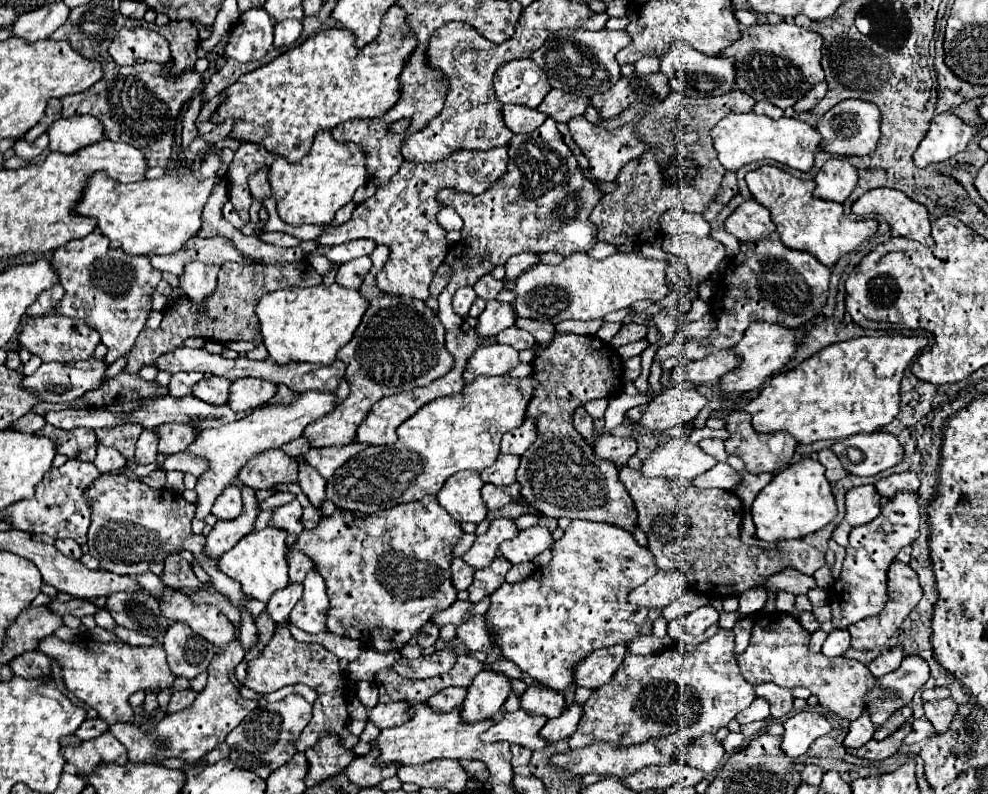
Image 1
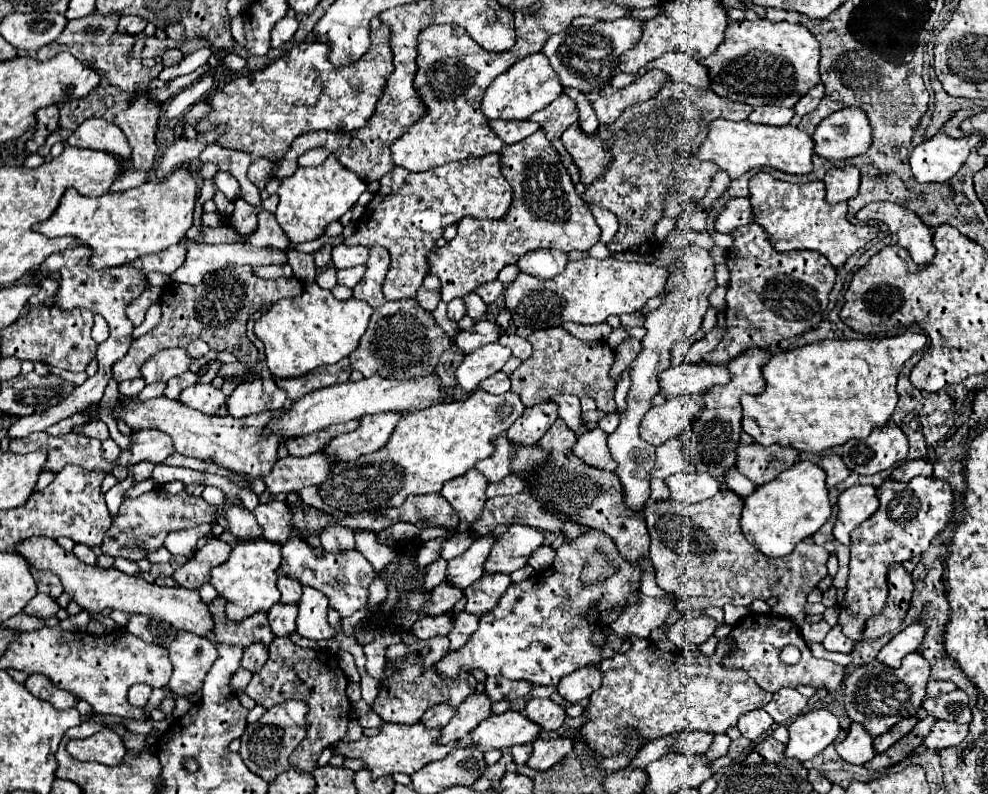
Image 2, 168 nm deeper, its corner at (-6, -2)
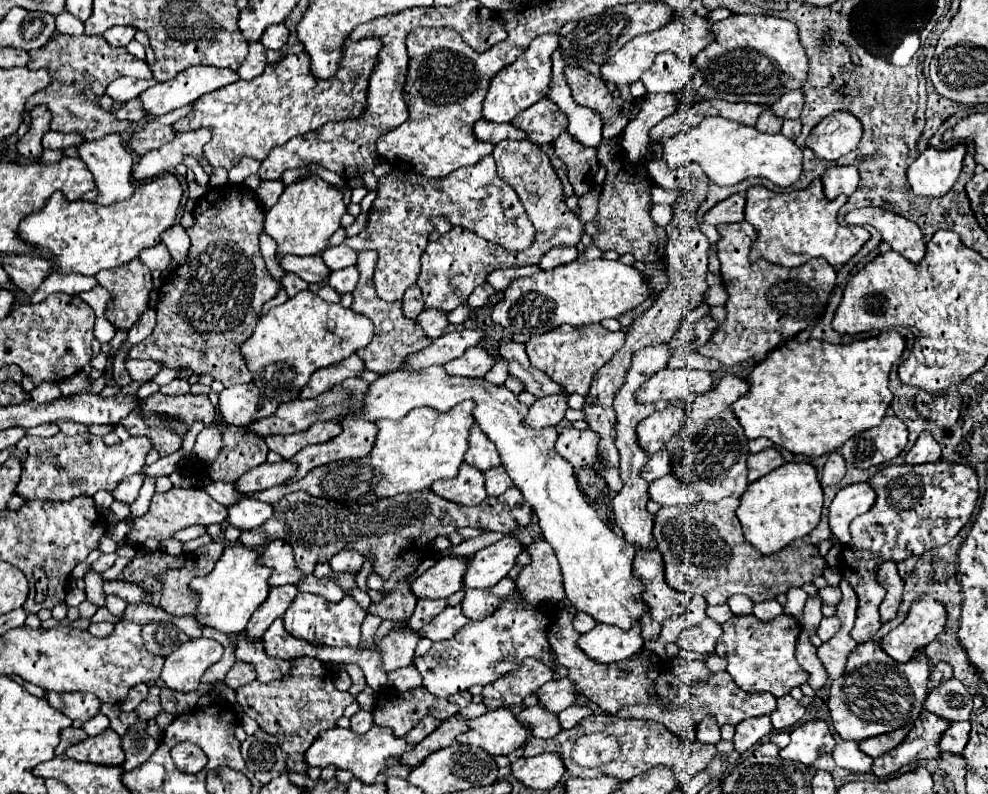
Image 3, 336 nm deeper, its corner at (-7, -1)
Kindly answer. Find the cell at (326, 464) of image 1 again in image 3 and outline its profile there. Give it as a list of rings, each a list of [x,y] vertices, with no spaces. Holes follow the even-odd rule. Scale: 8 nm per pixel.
[[[282,460],[276,464],[264,462],[260,466],[248,470],[246,474],[242,474],[234,482],[234,490],[240,494],[266,490],[266,488],[272,488],[276,484],[284,484],[294,472],[296,472],[296,466],[292,466],[292,462],[288,462],[288,460]]]

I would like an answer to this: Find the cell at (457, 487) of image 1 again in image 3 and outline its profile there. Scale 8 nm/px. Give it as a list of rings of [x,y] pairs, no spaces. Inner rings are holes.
[[[464,462],[452,480],[436,480],[432,492],[462,506],[474,506],[486,498],[484,476],[480,470]]]

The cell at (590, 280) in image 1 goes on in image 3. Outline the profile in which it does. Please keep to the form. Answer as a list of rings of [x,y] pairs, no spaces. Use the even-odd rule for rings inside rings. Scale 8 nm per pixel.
[[[618,260],[572,262],[560,268],[542,270],[528,278],[512,280],[502,302],[492,308],[492,322],[510,334],[540,336],[562,324],[582,326],[604,318],[618,318],[648,298],[646,278]]]

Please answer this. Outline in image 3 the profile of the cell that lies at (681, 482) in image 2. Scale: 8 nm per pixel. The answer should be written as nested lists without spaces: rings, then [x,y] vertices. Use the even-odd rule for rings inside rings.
[[[668,474],[652,482],[648,488],[648,494],[650,494],[650,500],[658,502],[660,506],[694,504],[700,500],[698,494],[694,494],[694,490],[688,490],[688,486],[684,486],[674,474]]]

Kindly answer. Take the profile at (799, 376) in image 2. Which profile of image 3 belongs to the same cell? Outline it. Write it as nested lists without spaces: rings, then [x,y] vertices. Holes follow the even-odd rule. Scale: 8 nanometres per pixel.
[[[896,330],[882,332],[868,340],[856,340],[852,344],[828,344],[815,339],[802,343],[786,342],[752,368],[752,372],[746,376],[750,390],[732,404],[732,412],[744,428],[748,440],[764,436],[788,452],[808,458],[830,454],[854,434],[874,428],[882,422],[886,408],[894,398],[888,390],[888,374],[892,364],[902,356],[904,346],[906,342]]]

